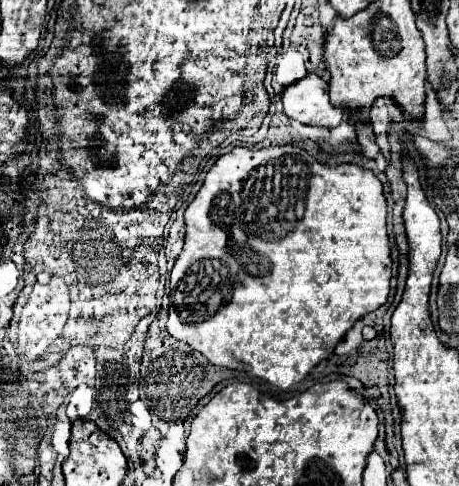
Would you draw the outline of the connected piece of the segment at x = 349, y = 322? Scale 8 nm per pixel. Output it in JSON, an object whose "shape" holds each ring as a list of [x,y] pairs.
{"shape":[[[275,145],[265,149],[247,149],[233,147],[229,153],[217,157],[213,167],[207,171],[207,177],[195,195],[195,199],[185,209],[185,245],[179,259],[171,271],[171,291],[169,291],[169,321],[167,333],[179,341],[189,343],[195,351],[207,357],[213,365],[239,369],[259,379],[269,381],[279,389],[289,389],[295,383],[303,381],[305,375],[323,359],[327,359],[335,345],[345,337],[357,319],[365,313],[381,307],[389,295],[391,281],[391,251],[385,229],[387,203],[383,197],[383,185],[373,175],[355,163],[325,165],[309,155],[303,147],[297,145]]]}

